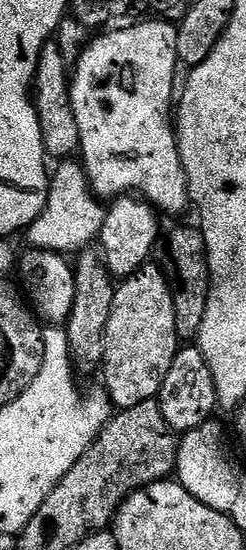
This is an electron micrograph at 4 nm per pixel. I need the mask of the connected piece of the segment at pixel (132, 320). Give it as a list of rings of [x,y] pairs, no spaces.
[[[142,267],[114,288],[111,319],[107,319],[103,388],[118,410],[154,400],[179,348],[175,303],[160,268]]]

